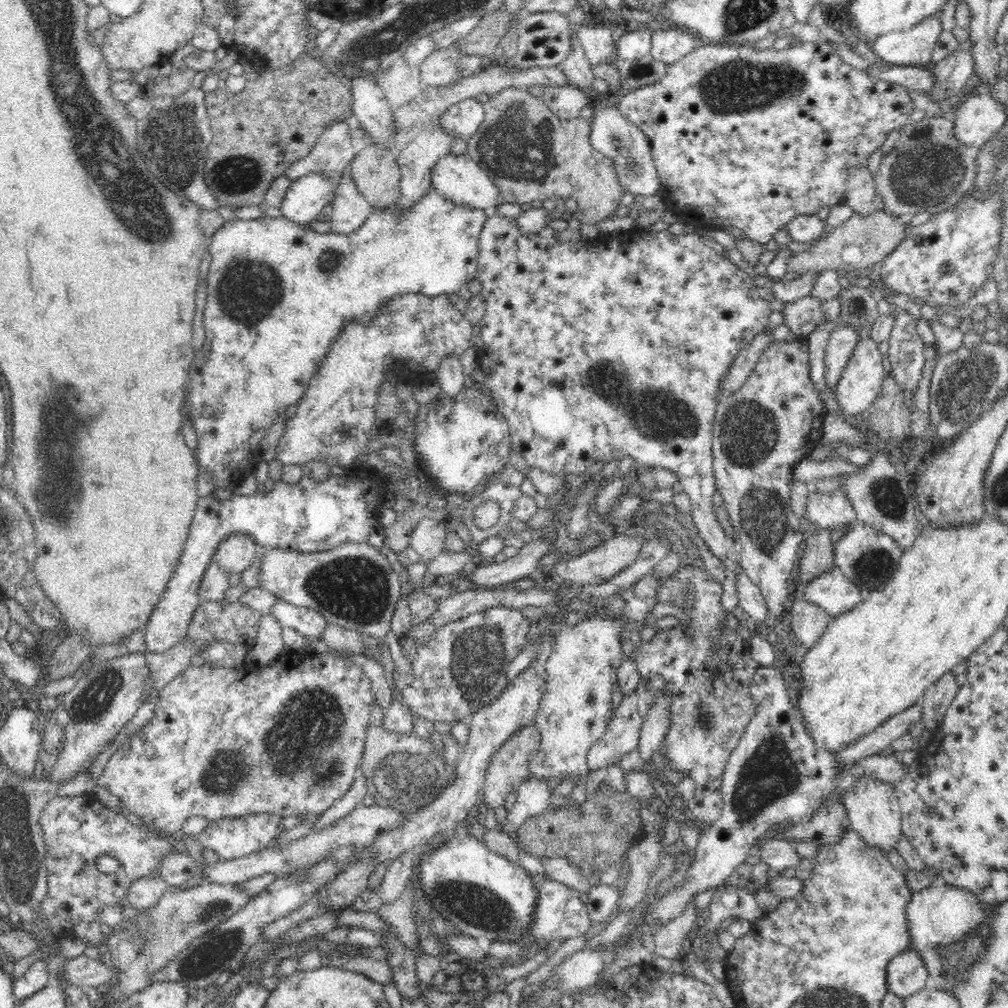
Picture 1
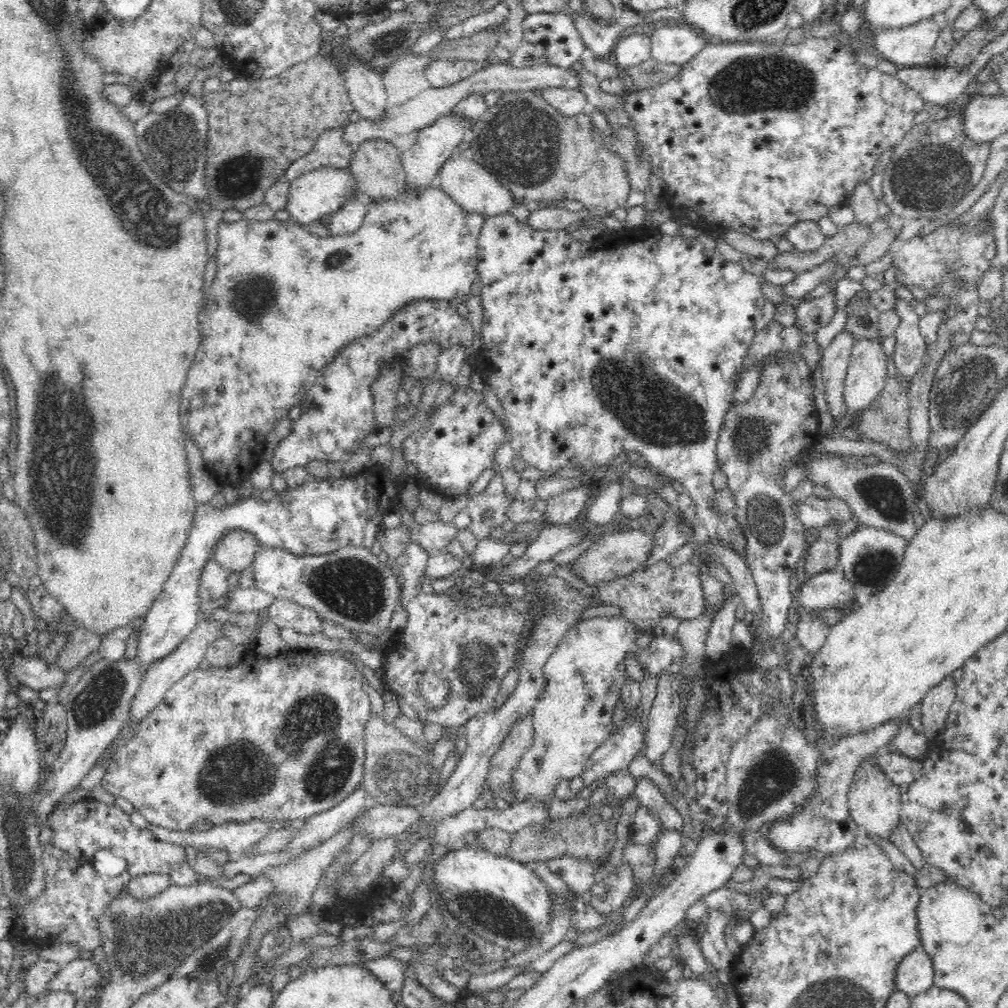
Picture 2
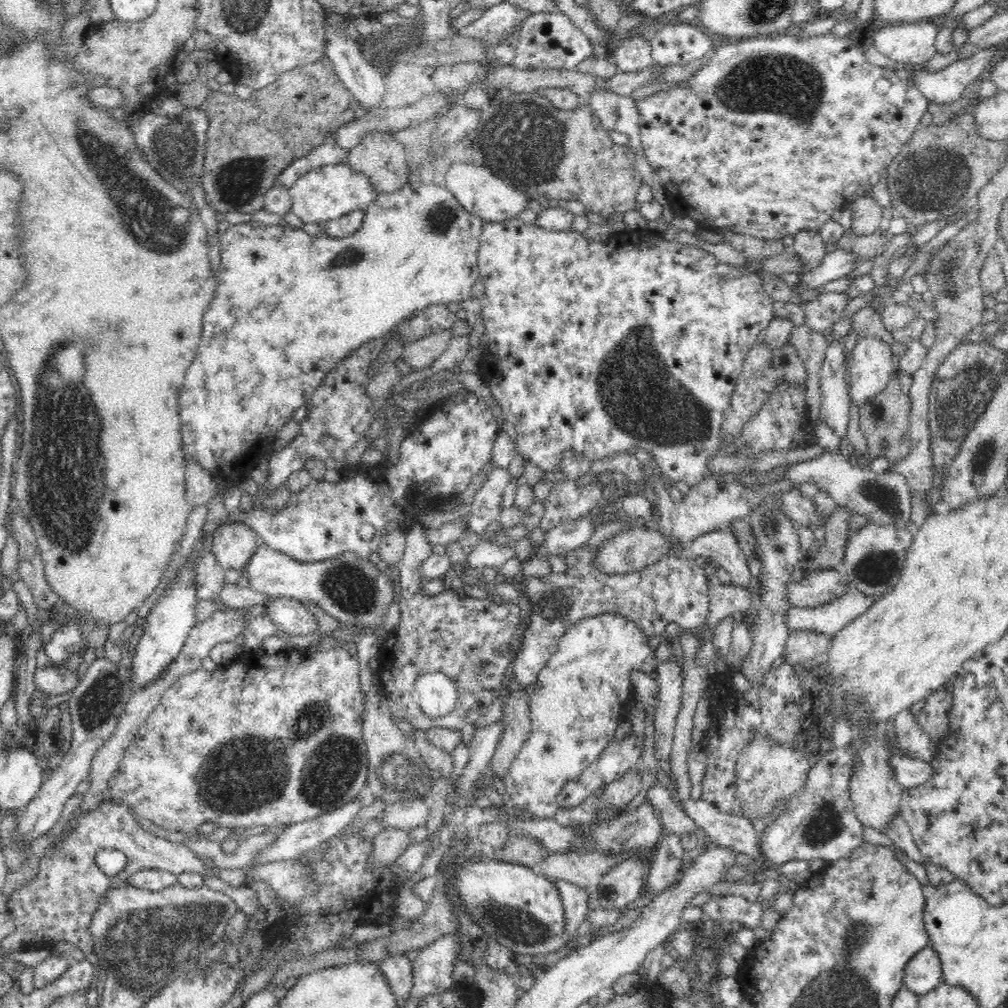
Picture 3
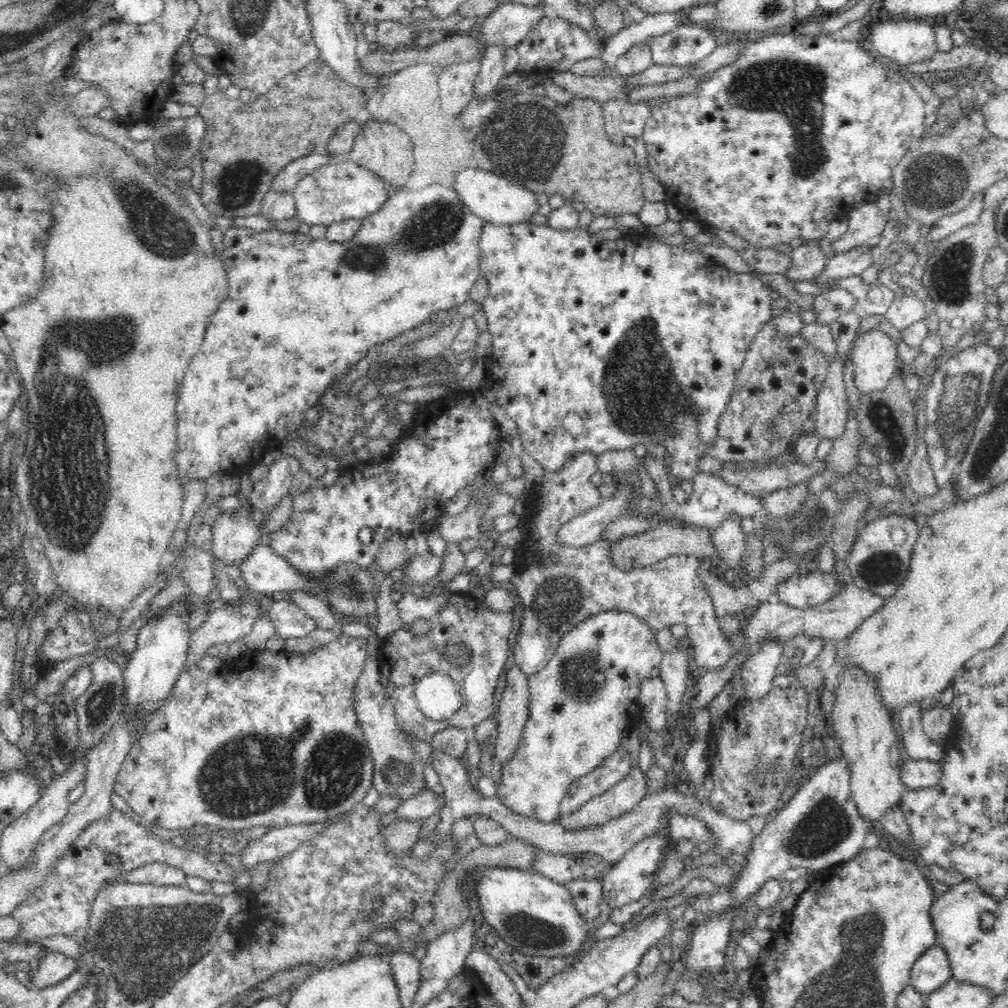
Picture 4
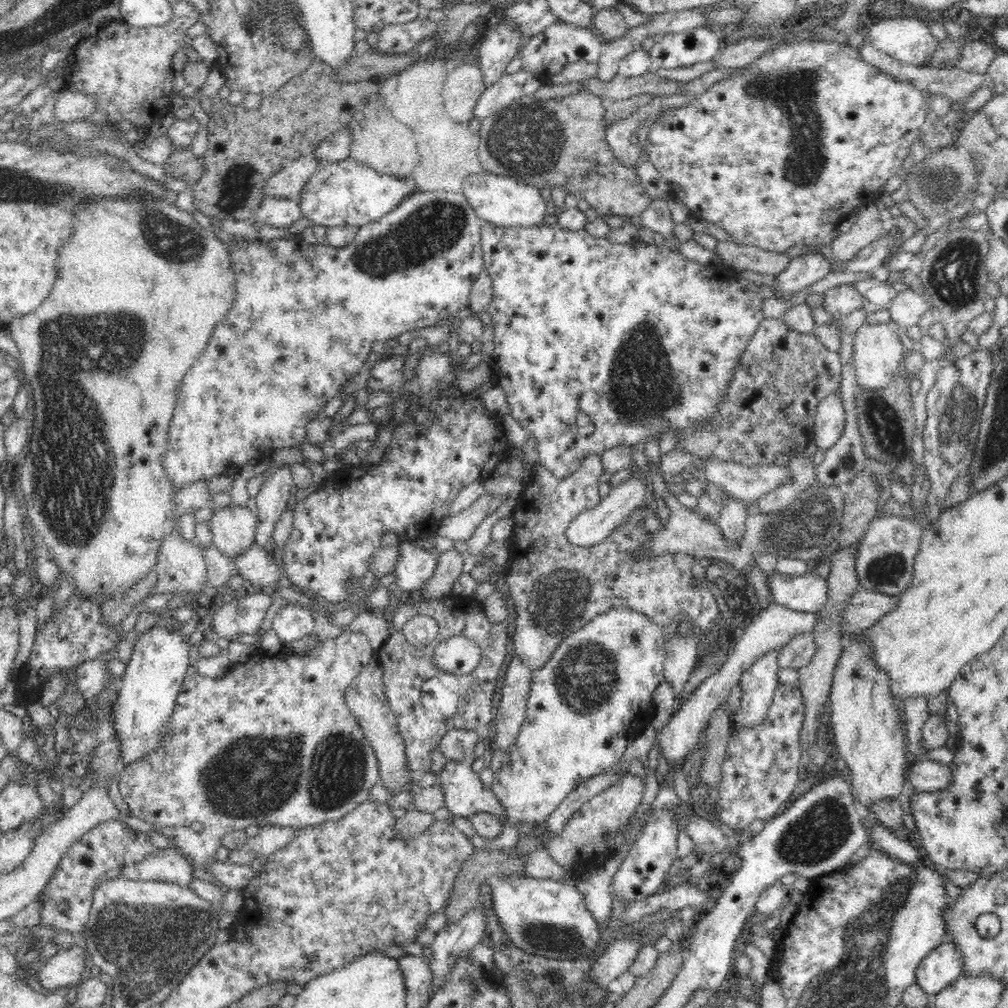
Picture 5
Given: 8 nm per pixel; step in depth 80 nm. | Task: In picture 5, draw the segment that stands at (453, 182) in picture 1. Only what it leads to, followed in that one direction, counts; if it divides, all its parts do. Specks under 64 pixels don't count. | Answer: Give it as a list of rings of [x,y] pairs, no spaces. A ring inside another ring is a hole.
[[[486,172],[472,173],[463,178],[461,187],[463,196],[474,212],[496,226],[538,226],[542,225],[547,215],[547,200],[542,197],[541,190],[510,177]]]

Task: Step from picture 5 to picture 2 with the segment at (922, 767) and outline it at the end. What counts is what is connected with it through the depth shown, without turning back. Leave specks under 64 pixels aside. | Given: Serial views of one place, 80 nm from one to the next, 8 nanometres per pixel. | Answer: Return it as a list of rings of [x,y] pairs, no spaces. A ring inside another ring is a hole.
[[[878,752],[873,756],[873,762],[897,785],[913,783],[916,779],[919,779],[923,773],[923,764],[920,760],[905,757],[898,752]]]

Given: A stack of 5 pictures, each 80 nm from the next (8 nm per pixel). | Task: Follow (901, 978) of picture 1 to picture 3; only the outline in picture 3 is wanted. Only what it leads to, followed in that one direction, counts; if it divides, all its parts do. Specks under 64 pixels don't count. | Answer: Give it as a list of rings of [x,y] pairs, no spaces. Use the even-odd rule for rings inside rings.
[[[930,945],[910,959],[905,968],[903,984],[914,994],[923,995],[934,990],[941,982],[941,962]]]

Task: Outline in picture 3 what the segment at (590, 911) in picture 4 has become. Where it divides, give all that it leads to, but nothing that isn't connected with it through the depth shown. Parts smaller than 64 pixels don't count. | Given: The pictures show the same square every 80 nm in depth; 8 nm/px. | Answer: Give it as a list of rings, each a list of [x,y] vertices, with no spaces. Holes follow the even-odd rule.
[[[554,879],[552,881],[560,893],[563,918],[567,922],[567,925],[563,926],[563,930],[565,930],[565,934],[575,936],[576,930],[582,926],[582,923],[587,922],[587,914],[591,911],[588,907],[590,890],[565,880]]]

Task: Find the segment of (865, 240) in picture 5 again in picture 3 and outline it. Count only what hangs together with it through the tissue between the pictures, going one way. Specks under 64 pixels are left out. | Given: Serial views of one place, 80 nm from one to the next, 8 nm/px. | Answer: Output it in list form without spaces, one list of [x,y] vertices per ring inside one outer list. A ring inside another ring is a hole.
[[[864,194],[850,204],[852,210],[851,228],[856,235],[874,234],[883,227],[885,221],[882,217],[883,208],[878,206],[872,194]]]

